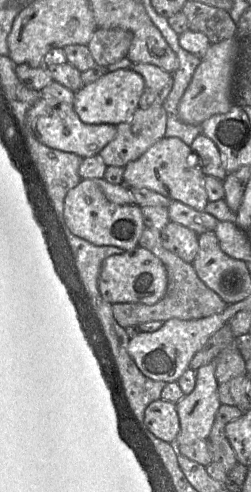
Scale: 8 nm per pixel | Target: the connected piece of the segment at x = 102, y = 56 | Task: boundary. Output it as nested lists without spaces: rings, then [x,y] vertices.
[[[98,27],[89,47],[96,64],[112,64],[127,56],[133,33],[120,27]]]

